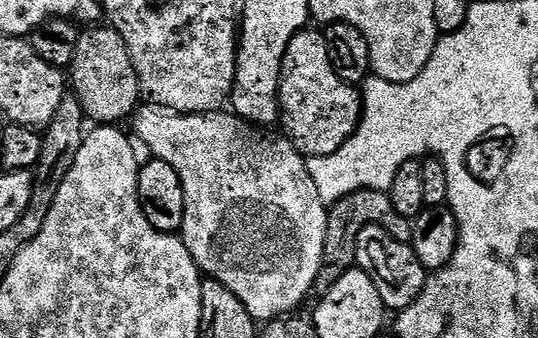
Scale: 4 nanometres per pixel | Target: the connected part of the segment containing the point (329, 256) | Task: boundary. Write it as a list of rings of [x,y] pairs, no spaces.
[[[362,189],[356,193],[345,195],[336,205],[327,211],[327,230],[325,231],[325,255],[323,256],[323,270],[315,281],[315,289],[320,294],[327,293],[341,275],[356,264],[357,235],[366,225],[382,225],[383,229],[393,239],[410,242],[412,218],[397,215],[397,207],[393,207],[390,192],[383,189]]]

